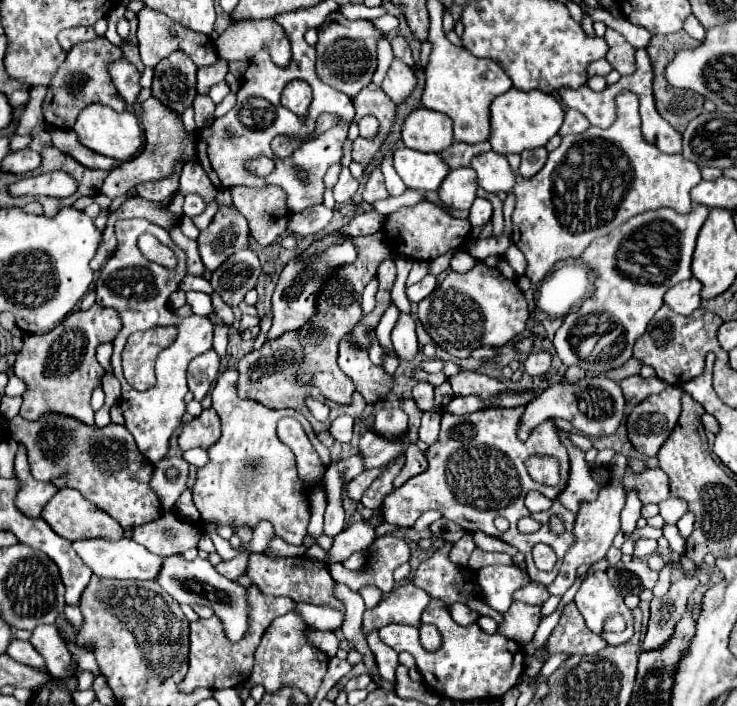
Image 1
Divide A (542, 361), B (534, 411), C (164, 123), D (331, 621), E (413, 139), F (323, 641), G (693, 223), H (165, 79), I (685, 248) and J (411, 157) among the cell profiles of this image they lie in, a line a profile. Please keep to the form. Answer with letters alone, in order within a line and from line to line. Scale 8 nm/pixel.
A
B
C
D
E
F
G I
H
J

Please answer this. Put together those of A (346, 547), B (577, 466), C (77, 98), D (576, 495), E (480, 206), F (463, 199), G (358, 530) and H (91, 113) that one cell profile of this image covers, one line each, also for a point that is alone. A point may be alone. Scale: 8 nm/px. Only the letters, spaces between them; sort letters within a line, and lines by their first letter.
A G
B D
C
E
F
H

